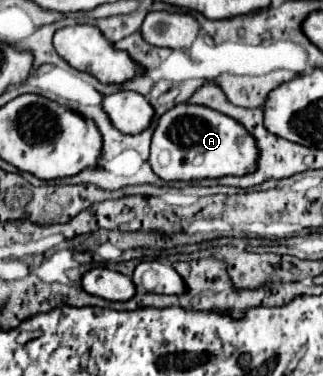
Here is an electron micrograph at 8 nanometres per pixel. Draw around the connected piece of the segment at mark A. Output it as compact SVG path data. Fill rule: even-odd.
M185 102L157 120L148 162L153 172L167 182L203 180L249 174L255 170L257 154L253 136L239 122L207 106Z

